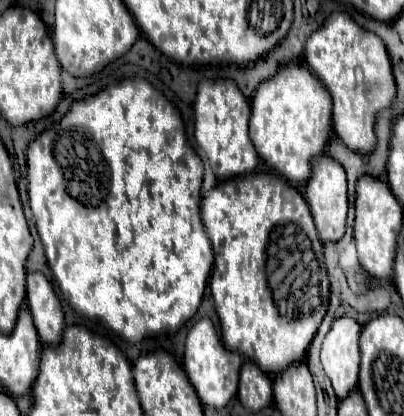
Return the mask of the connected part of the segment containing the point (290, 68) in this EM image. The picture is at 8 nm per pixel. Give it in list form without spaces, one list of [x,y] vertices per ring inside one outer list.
[[[286,64],[276,76],[258,84],[252,98],[250,138],[260,158],[290,182],[306,182],[310,160],[324,152],[332,130],[332,98],[304,64]]]

